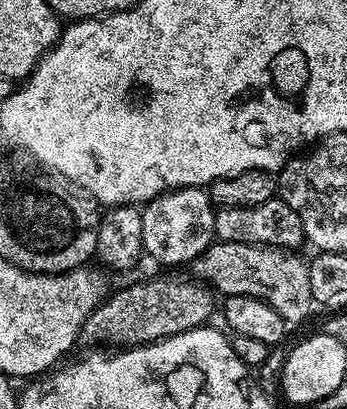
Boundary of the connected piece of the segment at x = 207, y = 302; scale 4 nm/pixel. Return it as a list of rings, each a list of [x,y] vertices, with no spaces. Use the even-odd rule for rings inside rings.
[[[160,272],[157,278],[136,282],[125,290],[113,293],[96,307],[86,320],[84,330],[101,330],[116,348],[148,346],[163,338],[197,330],[209,321],[212,309],[217,309],[218,298],[205,283],[184,272]]]

